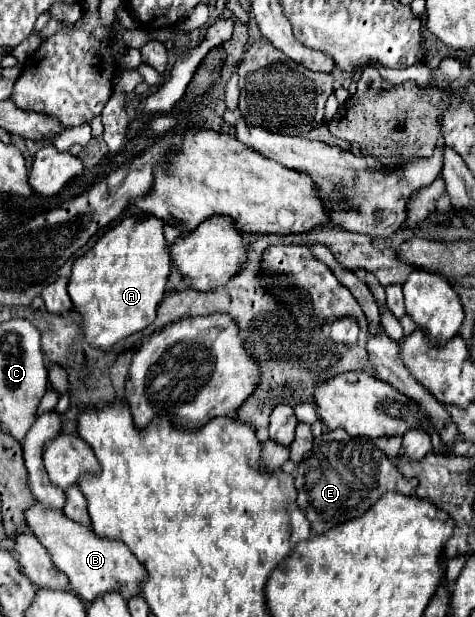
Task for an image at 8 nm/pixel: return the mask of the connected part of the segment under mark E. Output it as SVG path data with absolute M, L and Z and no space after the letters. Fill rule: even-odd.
M343 428L315 438L313 448L297 466L295 486L299 492L299 506L311 522L311 534L323 534L355 516L367 512L385 492L401 492L411 496L417 478L405 478L395 462L385 456L371 440L347 434Z

